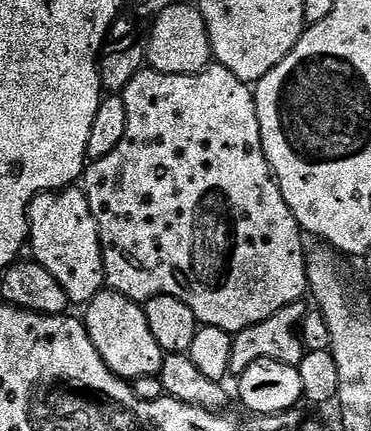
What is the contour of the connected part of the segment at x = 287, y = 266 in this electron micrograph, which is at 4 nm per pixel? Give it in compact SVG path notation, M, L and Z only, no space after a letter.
M210 65L197 75L168 75L167 73L159 73L152 69L143 69L125 86L123 98L125 100L125 108L127 109L127 133L123 133L123 141L119 141L119 145L115 145L115 149L111 149L111 153L107 153L107 157L92 160L86 166L83 176L83 190L87 197L87 205L91 205L91 213L95 217L95 225L97 226L99 241L101 242L101 256L103 257L103 269L105 270L105 282L108 290L117 291L123 297L133 299L142 305L151 297L159 297L160 295L175 297L179 301L183 301L183 305L187 305L187 309L191 309L191 313L195 313L198 324L214 327L215 329L223 329L230 333L247 329L259 321L267 321L267 317L279 313L279 309L283 309L292 303L302 302L306 298L309 289L307 265L305 264L307 246L305 247L304 241L306 242L306 240L303 238L301 226L295 221L295 217L291 213L291 209L287 205L287 201L283 197L276 179L273 177L273 170L269 167L269 162L265 156L263 141L261 140L261 126L259 125L259 117L257 116L257 101L254 88L248 83L239 81L239 77L235 77L235 73L231 73L227 68L220 65Z

